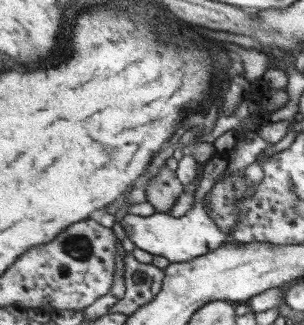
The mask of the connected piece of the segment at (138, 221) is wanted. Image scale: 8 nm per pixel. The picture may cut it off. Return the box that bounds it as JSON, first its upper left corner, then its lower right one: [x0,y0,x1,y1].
[120,154,227,263]

